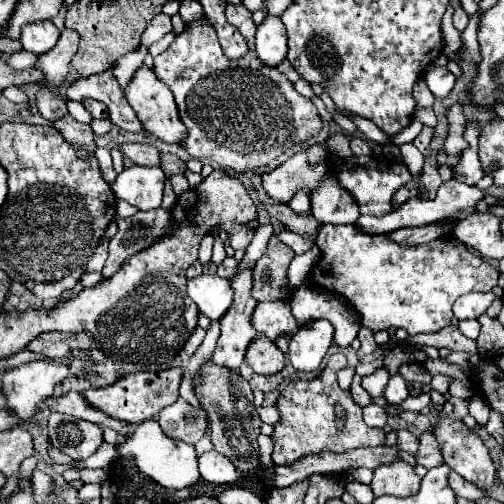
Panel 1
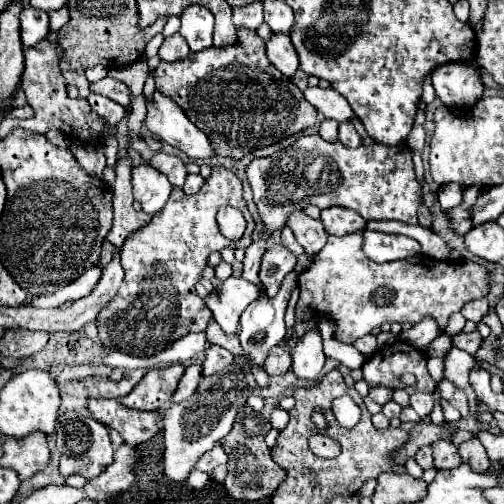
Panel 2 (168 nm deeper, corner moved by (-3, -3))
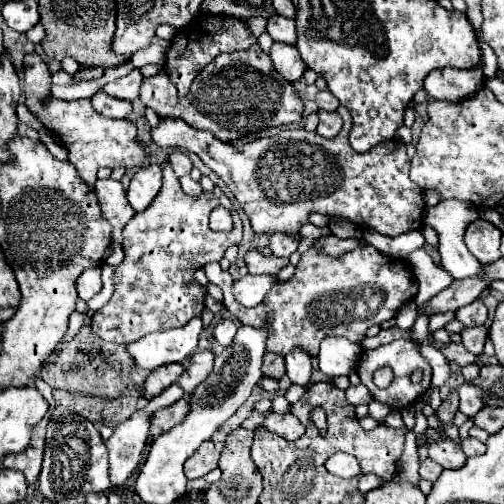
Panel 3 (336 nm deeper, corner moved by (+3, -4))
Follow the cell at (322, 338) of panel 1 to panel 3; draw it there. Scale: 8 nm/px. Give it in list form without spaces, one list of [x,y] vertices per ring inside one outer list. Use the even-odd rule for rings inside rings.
[[[294,349],[286,355],[286,375],[290,377],[290,381],[294,385],[302,385],[306,387],[310,383],[310,375],[312,375],[312,363],[310,363],[310,355],[302,349]]]

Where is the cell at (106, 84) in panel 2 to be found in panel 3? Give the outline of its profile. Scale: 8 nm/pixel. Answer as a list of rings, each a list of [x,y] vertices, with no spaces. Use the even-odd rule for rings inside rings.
[[[132,69],[126,77],[120,77],[108,85],[104,85],[104,91],[108,95],[114,95],[118,99],[126,99],[126,101],[134,101],[140,93],[140,85],[144,81],[144,75],[140,73],[140,69]]]

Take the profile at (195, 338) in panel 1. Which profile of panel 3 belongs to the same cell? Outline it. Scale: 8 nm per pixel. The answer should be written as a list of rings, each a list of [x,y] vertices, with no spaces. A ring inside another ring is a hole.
[[[190,319],[186,327],[144,335],[128,345],[128,353],[136,361],[136,367],[150,371],[166,363],[184,363],[196,351],[200,331],[202,319]]]

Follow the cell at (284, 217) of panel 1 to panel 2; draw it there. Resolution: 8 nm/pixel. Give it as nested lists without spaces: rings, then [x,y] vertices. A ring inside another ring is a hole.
[[[300,210],[288,216],[286,226],[294,232],[296,240],[302,244],[308,256],[318,254],[318,250],[326,244],[326,230],[322,228],[322,220],[314,220]]]

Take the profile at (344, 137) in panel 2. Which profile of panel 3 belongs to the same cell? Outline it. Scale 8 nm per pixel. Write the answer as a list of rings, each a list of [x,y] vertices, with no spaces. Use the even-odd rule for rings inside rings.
[[[318,111],[318,117],[320,117],[320,123],[316,127],[316,133],[326,137],[326,139],[332,139],[338,135],[340,127],[342,127],[342,119],[338,113],[330,113],[330,111]]]

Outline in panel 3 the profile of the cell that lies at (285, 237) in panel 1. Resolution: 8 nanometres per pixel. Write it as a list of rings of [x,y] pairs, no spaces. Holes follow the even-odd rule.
[[[272,233],[270,235],[270,249],[276,257],[290,257],[298,249],[298,243],[284,233]]]

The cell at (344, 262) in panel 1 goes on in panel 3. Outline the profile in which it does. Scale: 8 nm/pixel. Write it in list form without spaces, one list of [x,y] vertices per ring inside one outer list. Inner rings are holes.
[[[370,245],[356,247],[338,259],[308,249],[296,267],[296,275],[278,283],[266,299],[252,309],[242,307],[234,299],[234,281],[228,271],[222,271],[218,263],[206,263],[202,269],[210,283],[224,291],[224,305],[234,317],[250,327],[270,327],[266,349],[278,355],[286,355],[294,347],[302,347],[306,353],[318,355],[320,341],[330,335],[340,335],[360,343],[366,337],[368,327],[396,317],[400,307],[418,293],[410,267],[404,261],[378,253]]]

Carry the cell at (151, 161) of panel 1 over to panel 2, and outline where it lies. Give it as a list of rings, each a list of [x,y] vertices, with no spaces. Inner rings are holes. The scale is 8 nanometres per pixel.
[[[158,152],[158,154],[152,154],[150,166],[154,166],[156,170],[160,170],[162,174],[168,176],[170,184],[176,186],[176,188],[182,188],[184,186],[184,180],[186,180],[186,166],[180,158],[172,156],[172,154],[164,154],[164,152]]]

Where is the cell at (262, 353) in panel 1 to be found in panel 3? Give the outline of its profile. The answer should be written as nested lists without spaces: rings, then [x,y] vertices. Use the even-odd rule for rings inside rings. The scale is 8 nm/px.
[[[266,353],[264,355],[264,365],[262,365],[262,375],[272,377],[272,379],[282,379],[286,373],[284,369],[284,357],[276,353]]]

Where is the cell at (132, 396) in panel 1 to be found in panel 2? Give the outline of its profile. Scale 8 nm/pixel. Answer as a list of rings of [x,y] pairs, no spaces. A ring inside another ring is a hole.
[[[182,364],[152,370],[134,386],[130,394],[118,398],[118,402],[134,410],[146,410],[146,412],[160,410],[176,392],[182,374],[184,374]]]

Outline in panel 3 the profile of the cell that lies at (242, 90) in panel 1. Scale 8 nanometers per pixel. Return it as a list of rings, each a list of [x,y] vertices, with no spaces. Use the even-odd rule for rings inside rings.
[[[258,45],[244,51],[218,55],[202,69],[200,77],[192,83],[192,91],[184,99],[178,97],[176,85],[170,81],[170,77],[160,71],[156,77],[144,79],[140,101],[154,109],[160,117],[182,119],[194,129],[208,129],[226,143],[248,137],[266,127],[298,123],[304,111],[302,99],[294,85],[278,75],[272,59]]]

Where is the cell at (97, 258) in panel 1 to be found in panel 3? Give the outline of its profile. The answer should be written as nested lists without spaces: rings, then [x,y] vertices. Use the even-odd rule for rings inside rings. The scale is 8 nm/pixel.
[[[112,245],[108,246],[104,255],[104,263],[112,266],[119,265],[124,259],[124,252],[121,245],[115,245],[115,249]]]

